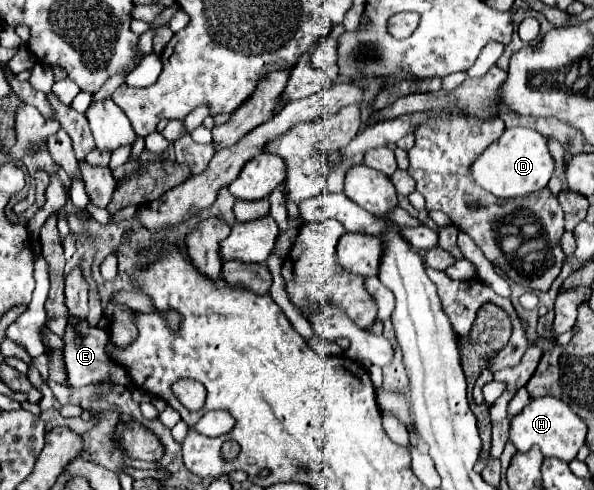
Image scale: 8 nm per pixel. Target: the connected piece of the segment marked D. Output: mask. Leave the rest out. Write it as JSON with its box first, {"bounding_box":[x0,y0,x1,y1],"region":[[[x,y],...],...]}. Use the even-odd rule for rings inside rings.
{"bounding_box":[470,128,554,198],"region":[[[506,128],[470,168],[474,182],[498,198],[516,198],[546,188],[554,172],[554,160],[548,152],[546,138],[530,128]]]}

